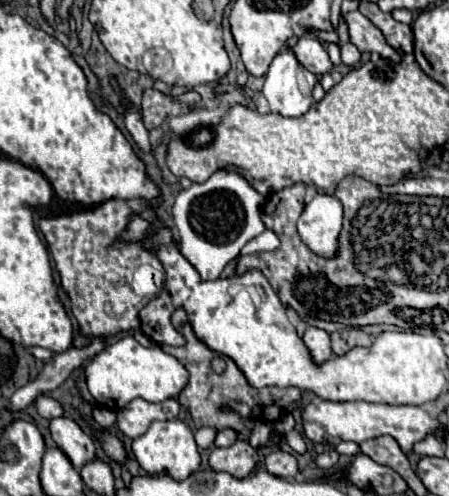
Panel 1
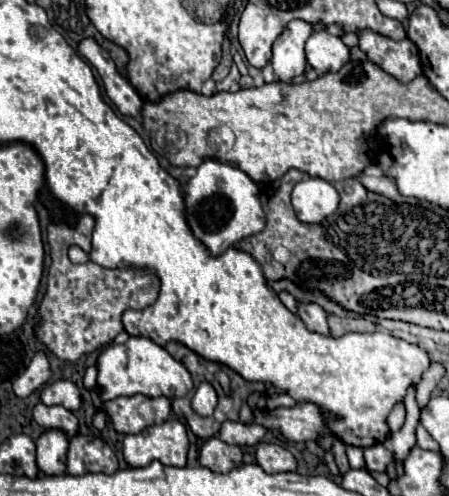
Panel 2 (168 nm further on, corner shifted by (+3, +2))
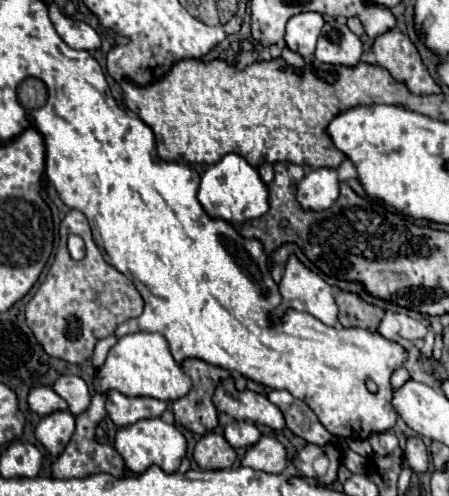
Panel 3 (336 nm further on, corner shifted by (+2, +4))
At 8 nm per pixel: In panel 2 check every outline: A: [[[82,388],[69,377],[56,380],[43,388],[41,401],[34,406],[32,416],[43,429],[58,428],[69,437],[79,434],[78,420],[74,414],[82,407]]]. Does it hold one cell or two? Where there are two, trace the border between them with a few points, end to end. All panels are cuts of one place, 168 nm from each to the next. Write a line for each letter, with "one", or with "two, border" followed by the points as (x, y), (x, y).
A: two, border (41, 400), (48, 405), (56, 403), (63, 405), (73, 413)

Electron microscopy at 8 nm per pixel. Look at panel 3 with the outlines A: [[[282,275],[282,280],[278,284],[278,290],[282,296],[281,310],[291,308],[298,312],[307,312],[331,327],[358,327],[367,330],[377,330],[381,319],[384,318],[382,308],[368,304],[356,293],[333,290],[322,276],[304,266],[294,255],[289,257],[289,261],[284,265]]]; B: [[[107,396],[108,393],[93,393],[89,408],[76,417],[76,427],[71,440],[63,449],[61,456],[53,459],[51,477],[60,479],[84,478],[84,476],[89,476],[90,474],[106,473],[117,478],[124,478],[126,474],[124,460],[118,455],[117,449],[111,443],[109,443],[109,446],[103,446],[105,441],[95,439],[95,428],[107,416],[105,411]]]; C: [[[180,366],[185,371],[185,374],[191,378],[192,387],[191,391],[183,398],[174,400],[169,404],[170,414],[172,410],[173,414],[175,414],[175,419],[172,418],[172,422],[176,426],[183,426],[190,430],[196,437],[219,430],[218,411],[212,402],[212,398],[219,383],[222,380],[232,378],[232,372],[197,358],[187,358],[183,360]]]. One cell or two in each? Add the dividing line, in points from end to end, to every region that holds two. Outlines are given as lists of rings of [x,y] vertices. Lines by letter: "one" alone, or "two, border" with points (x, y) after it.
A: two, border (333, 290), (333, 299), (337, 304), (337, 322), (339, 325)
B: one
C: one

